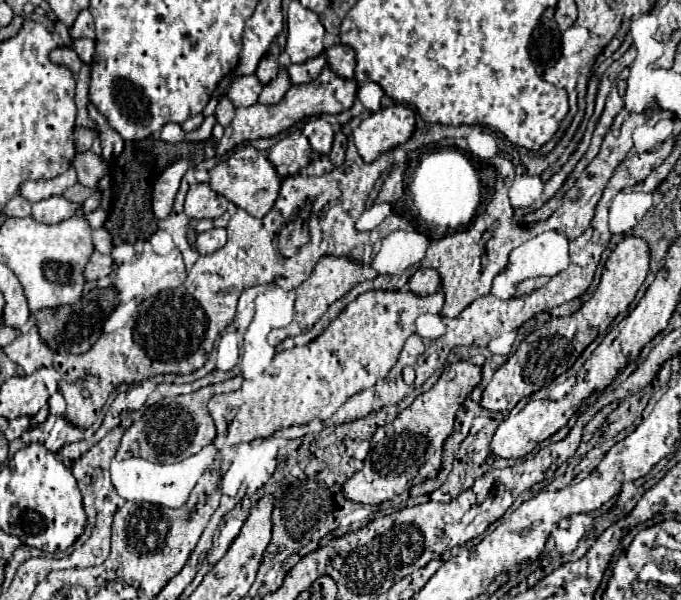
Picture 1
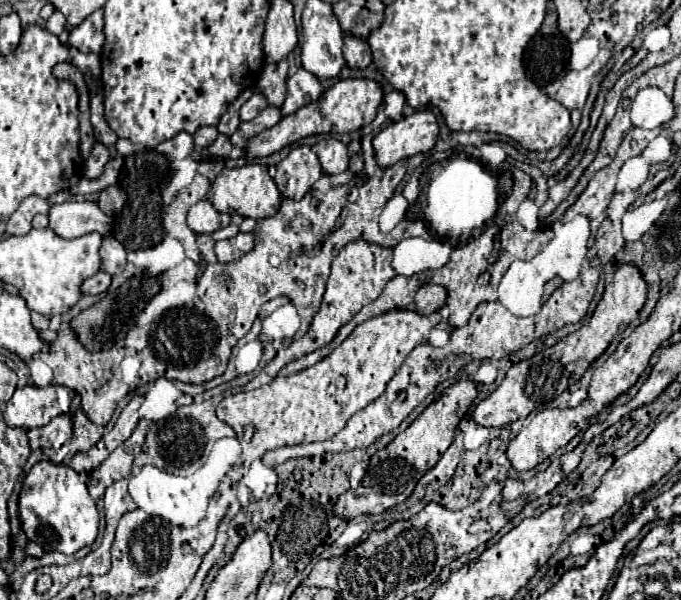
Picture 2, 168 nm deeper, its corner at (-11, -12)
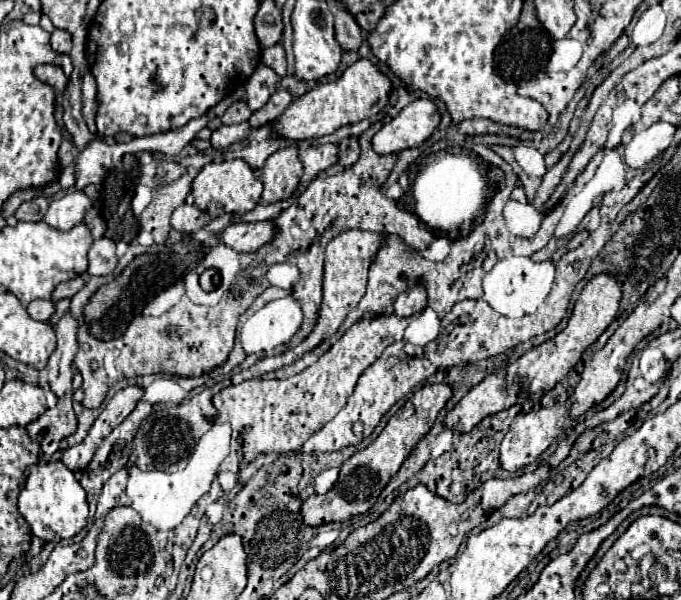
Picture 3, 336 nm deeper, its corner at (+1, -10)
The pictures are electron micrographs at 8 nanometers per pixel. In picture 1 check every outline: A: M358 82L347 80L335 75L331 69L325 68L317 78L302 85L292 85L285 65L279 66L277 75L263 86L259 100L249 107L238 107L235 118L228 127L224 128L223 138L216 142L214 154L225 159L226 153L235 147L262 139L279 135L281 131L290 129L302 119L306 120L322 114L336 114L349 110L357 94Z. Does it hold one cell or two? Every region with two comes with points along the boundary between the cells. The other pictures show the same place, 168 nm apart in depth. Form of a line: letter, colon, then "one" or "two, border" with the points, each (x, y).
A: two, border (292, 86), (279, 100), (272, 104), (257, 102)

